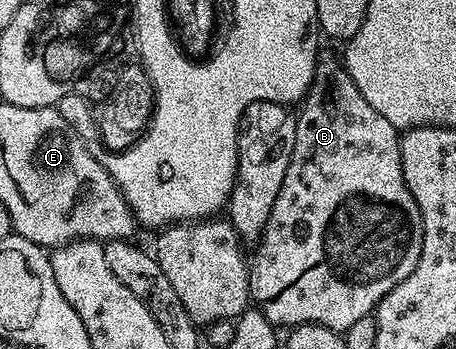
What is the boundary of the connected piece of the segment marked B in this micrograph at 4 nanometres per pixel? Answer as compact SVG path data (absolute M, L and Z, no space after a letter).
M320 59L316 63L316 74L312 85L298 109L294 155L290 159L290 167L286 167L286 179L282 179L282 191L278 191L278 199L274 199L274 211L270 211L270 219L264 224L264 232L255 246L255 249L257 248L256 254L252 257L252 270L249 271L248 277L244 274L244 257L240 254L241 242L234 236L232 223L227 219L205 219L169 225L159 230L155 237L155 259L162 267L166 279L170 279L174 291L178 294L178 299L182 299L182 307L186 307L190 319L195 321L197 326L207 327L220 318L235 318L245 308L246 302L244 300L248 297L249 289L253 299L256 300L253 301L255 308L264 314L264 318L273 327L321 325L343 331L350 327L350 323L369 316L375 310L377 303L387 293L394 291L394 287L398 287L398 283L402 283L402 279L406 279L406 275L410 275L410 271L414 271L414 267L418 267L418 259L422 255L424 220L402 175L398 131L387 119L382 119L382 115L378 115L378 111L374 111L374 107L370 107L370 103L366 103L362 91L358 91L358 87L354 87L354 79L350 79L350 75L344 71L344 66L339 60L324 61L324 59Z

